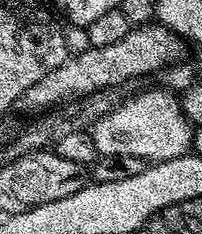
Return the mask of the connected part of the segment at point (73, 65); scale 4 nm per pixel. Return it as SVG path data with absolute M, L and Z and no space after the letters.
M153 23L133 27L126 39L118 39L110 47L89 48L86 51L69 56L68 60L54 71L50 71L22 98L22 105L28 109L51 110L61 103L67 103L78 97L97 93L100 89L114 89L123 86L123 81L132 81L135 77L148 77L160 72L168 65L183 62L186 42L183 37L171 33L165 25Z

